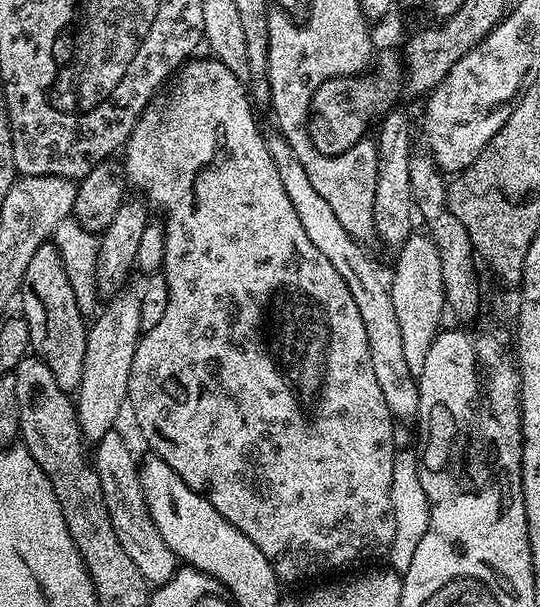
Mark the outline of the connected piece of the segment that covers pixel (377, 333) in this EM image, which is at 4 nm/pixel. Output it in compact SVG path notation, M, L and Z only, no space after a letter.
M278 133L268 134L266 136L266 147L269 149L269 155L273 159L277 173L280 174L281 185L284 186L285 193L288 194L293 209L296 210L297 217L300 218L301 225L304 226L305 233L309 236L309 241L312 241L313 245L316 245L317 249L328 258L333 269L337 269L341 281L345 281L349 293L353 293L353 301L357 301L357 310L361 312L361 321L365 321L365 337L369 337L369 357L373 357L373 373L377 376L377 385L381 385L381 394L385 397L385 405L389 405L392 416L396 420L407 421L403 419L416 418L419 415L419 385L416 376L409 373L409 365L405 365L405 352L401 346L401 325L397 325L397 313L393 309L388 284L385 279L379 276L378 269L367 259L364 246L356 243L355 239L345 232L344 226L334 216L333 209L327 204L325 197L322 197L321 193L317 193L317 189L310 184L305 167L301 165L297 153L290 148L283 135Z

